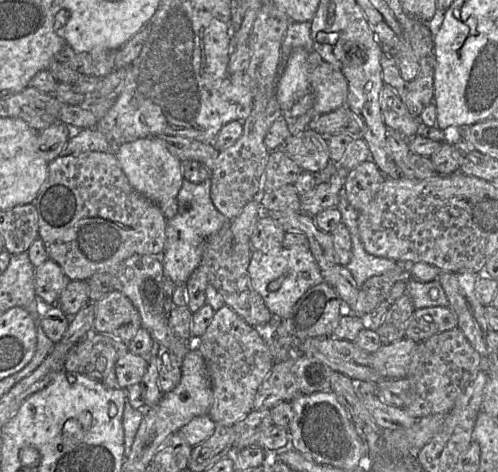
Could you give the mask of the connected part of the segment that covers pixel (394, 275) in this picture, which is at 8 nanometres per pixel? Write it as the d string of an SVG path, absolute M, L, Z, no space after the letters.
M397 262L393 269L367 279L360 288L353 313L348 305L342 301L340 305L340 316L354 314L366 319L369 313L384 300L387 300L393 285L398 280L408 280L411 278L408 272L408 265Z

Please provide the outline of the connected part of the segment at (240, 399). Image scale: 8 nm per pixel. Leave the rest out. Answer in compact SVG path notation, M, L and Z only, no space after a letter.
M226 304L215 311L199 338L199 350L213 390L209 416L216 424L234 425L253 410L256 393L274 364L271 353L257 330Z

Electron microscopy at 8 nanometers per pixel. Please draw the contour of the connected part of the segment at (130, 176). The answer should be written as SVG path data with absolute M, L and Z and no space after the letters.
M145 137L119 146L115 156L130 185L160 208L176 197L183 175L181 161L173 155L158 137Z

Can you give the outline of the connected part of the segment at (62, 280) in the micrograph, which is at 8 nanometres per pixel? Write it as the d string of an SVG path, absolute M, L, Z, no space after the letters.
M49 258L35 268L35 292L46 305L58 304L60 294L69 281L62 268Z

